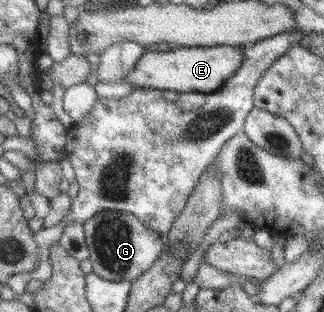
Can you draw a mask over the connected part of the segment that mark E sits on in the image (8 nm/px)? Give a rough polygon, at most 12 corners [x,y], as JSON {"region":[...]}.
{"region":[[245,46],[146,50],[123,82],[210,93],[233,75]]}

